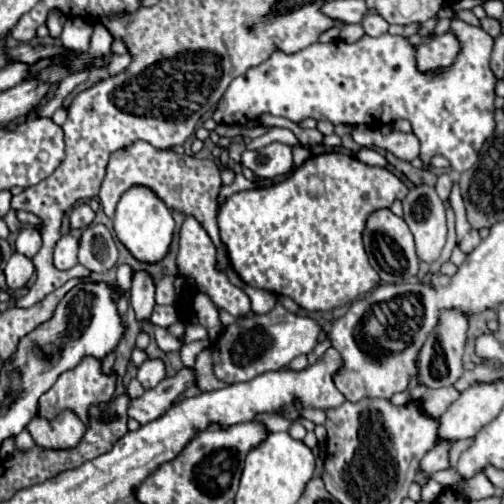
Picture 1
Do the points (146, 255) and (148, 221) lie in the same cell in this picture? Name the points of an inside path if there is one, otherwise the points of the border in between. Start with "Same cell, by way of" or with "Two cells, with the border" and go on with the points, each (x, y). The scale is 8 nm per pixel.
Same cell, by way of (149, 238)

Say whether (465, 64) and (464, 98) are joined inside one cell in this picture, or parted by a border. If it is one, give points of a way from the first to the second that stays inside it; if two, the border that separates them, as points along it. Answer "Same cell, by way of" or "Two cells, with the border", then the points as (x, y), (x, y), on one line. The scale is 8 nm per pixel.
Same cell, by way of (465, 84)

